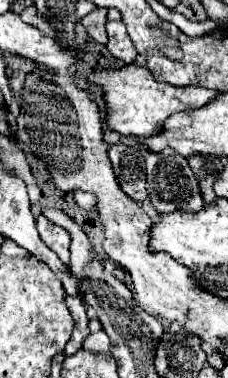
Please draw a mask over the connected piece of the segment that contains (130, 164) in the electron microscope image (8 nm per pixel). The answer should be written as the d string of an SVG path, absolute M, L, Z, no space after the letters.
M115 144L109 148L109 160L113 164L115 178L123 192L135 202L143 202L147 198L145 190L145 160L141 156L139 146Z

